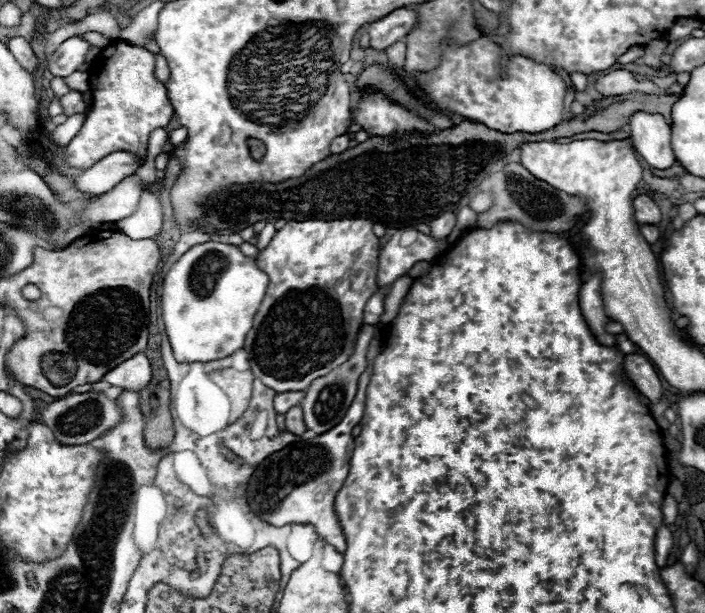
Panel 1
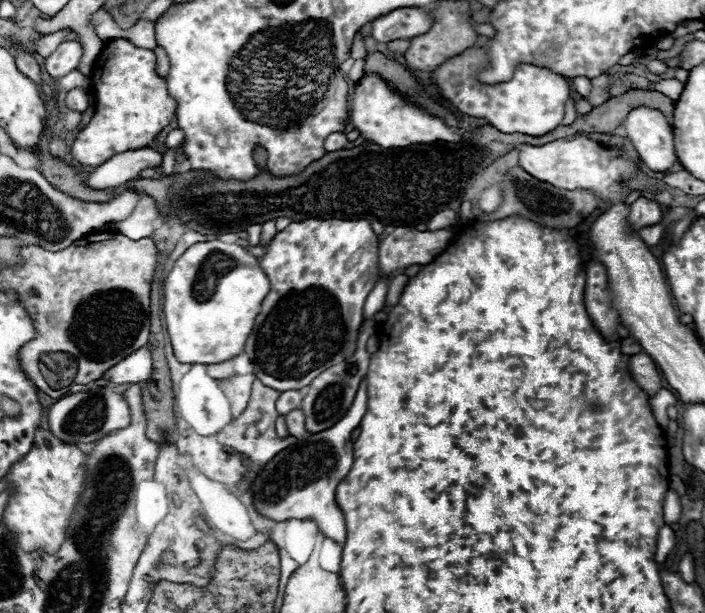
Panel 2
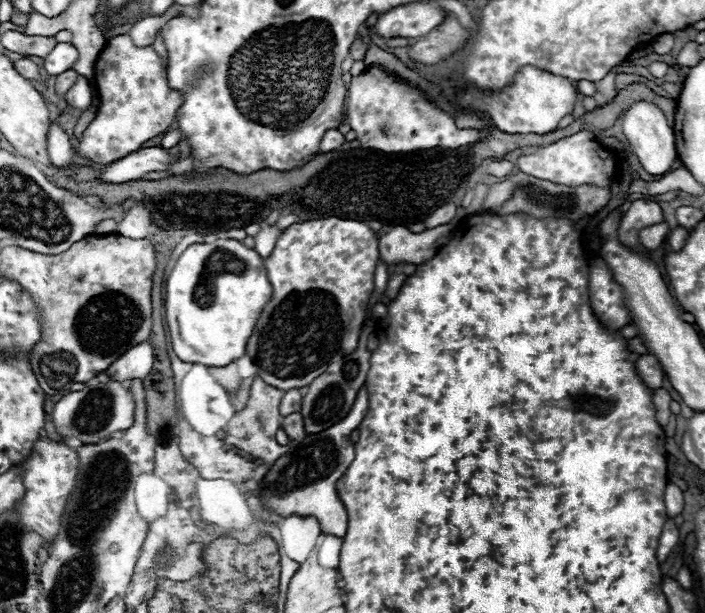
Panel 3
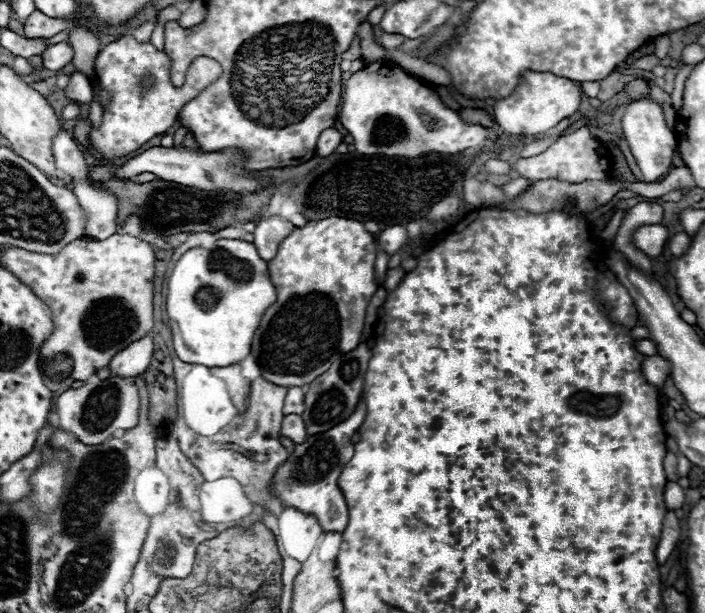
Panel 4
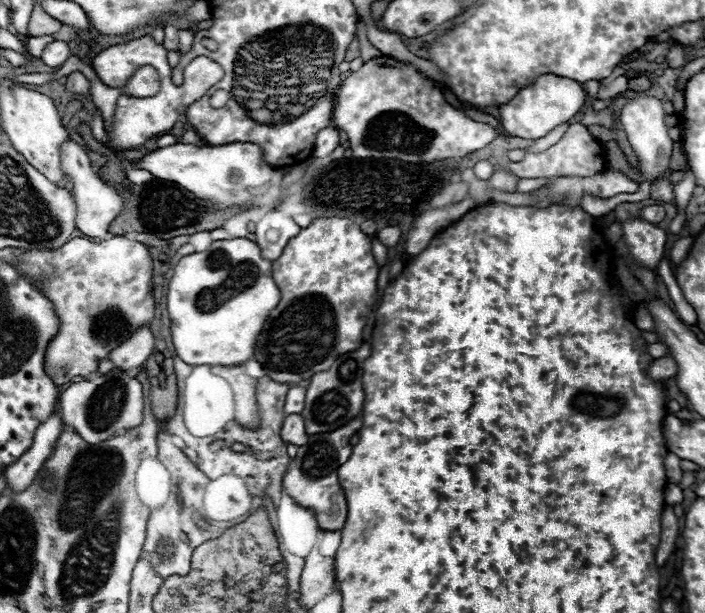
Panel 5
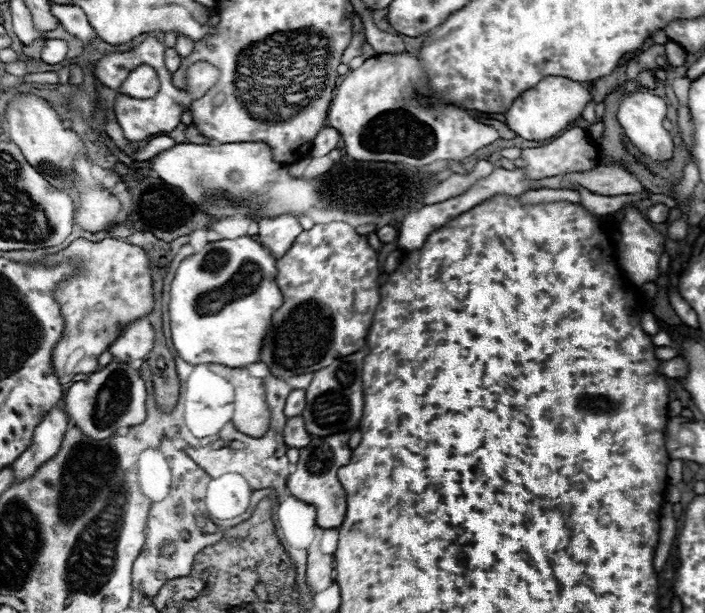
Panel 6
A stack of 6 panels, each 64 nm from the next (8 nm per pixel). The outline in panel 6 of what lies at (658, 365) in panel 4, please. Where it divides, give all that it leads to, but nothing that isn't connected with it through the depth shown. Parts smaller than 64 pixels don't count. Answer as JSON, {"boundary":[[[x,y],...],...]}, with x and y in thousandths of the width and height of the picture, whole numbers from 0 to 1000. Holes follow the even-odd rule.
{"boundary":[[[953,584],[953,587],[942,587],[939,591],[939,610],[945,610],[945,617],[967,617],[976,607],[976,594],[967,584]]]}

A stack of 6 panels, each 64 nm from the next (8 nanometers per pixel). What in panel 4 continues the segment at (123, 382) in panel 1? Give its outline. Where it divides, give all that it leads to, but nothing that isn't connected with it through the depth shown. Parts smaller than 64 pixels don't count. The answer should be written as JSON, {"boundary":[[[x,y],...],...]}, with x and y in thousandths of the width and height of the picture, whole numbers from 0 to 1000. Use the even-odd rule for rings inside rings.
{"boundary":[[[204,548],[193,558],[187,558],[182,568],[176,568],[173,574],[167,574],[159,584],[156,607],[170,617],[201,613],[216,591],[216,574],[218,574],[216,548]]]}

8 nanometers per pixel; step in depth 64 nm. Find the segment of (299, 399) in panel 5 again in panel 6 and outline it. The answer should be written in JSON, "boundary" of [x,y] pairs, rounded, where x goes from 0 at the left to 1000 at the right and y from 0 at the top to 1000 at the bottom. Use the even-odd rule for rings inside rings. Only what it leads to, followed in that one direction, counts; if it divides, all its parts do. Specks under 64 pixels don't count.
{"boundary":[[[414,636],[406,649],[406,662],[403,662],[403,675],[409,682],[414,679],[426,679],[428,669],[434,666],[434,639],[431,636]]]}

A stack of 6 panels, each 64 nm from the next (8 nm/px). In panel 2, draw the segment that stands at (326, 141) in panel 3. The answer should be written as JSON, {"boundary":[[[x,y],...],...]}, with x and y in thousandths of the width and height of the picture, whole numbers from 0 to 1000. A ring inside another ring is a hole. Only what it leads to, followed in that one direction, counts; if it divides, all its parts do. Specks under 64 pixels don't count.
{"boundary":[[[474,215],[474,219],[468,219],[468,222],[462,225],[460,241],[462,241],[462,248],[474,248],[474,245],[485,245],[491,235],[494,235],[491,219],[485,219],[485,215]]]}

